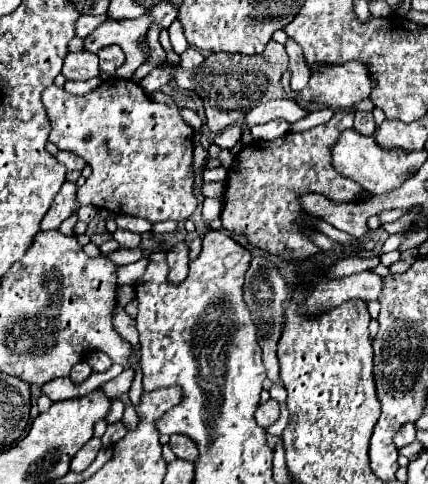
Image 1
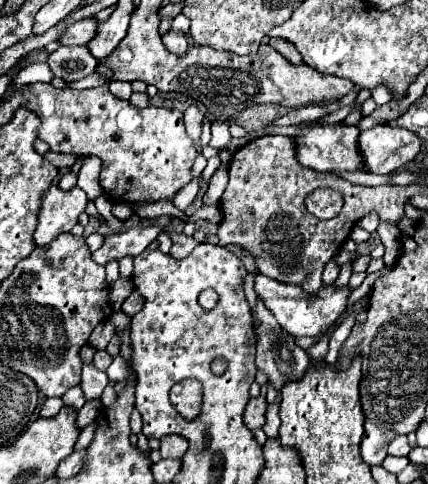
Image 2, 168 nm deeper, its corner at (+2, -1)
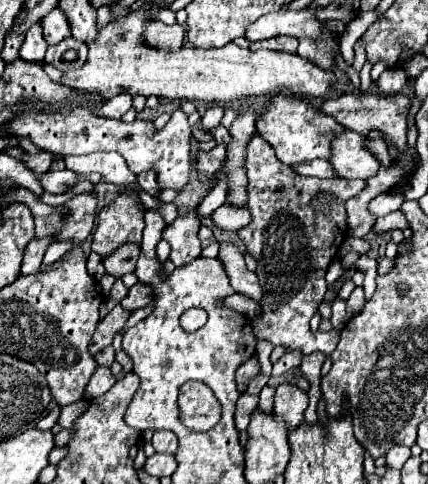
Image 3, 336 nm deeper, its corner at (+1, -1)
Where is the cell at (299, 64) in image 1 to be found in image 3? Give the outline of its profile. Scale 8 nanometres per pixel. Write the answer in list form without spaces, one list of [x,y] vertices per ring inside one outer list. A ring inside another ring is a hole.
[[[272,37],[272,39],[268,39],[268,41],[252,43],[250,49],[274,49],[274,51],[296,53],[296,49],[298,49],[298,41],[296,41],[294,37]]]

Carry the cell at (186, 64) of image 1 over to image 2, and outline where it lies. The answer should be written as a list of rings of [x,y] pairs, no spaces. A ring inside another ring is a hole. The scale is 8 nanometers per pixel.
[[[167,31],[163,35],[163,43],[171,53],[177,53],[177,55],[181,55],[181,53],[185,53],[189,49],[187,39],[185,39],[185,35],[181,31]]]

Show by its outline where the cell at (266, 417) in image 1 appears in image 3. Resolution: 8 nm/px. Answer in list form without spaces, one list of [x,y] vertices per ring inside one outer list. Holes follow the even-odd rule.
[[[248,393],[240,395],[240,399],[238,399],[238,403],[236,403],[236,415],[234,415],[234,419],[236,419],[236,429],[238,429],[238,431],[246,431],[246,429],[248,429],[250,417],[252,417],[252,413],[254,413],[256,409],[258,409],[258,397],[256,397],[256,395],[248,395]]]

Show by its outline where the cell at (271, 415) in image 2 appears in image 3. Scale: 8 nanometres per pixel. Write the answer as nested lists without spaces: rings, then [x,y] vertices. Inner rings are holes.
[[[264,387],[260,393],[260,409],[266,415],[274,415],[274,387]]]

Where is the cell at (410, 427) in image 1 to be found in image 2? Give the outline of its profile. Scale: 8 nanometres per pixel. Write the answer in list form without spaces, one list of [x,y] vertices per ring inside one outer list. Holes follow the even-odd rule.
[[[407,435],[395,437],[395,441],[389,445],[389,455],[407,455],[409,451],[411,451],[411,447],[407,443]]]

